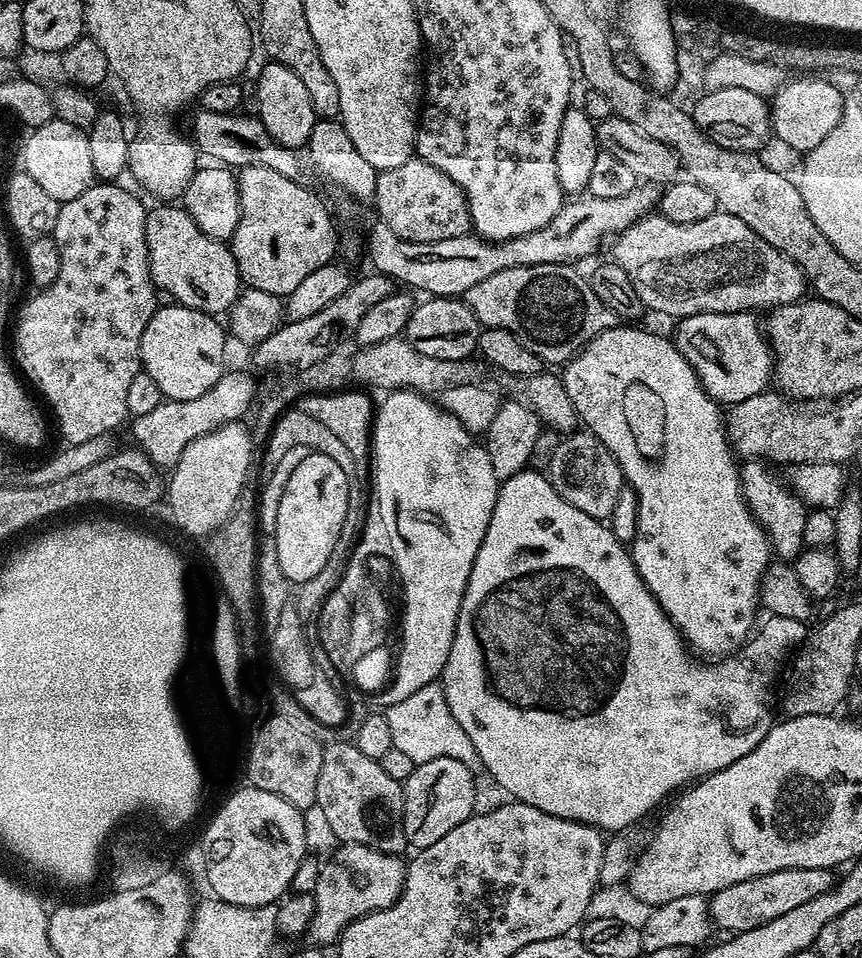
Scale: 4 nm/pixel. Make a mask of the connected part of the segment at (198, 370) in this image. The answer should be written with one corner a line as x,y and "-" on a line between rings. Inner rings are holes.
183,306
157,307
140,343
143,371
158,382
161,397
169,400
198,398
209,392
226,371
224,336
226,340
225,329
215,316

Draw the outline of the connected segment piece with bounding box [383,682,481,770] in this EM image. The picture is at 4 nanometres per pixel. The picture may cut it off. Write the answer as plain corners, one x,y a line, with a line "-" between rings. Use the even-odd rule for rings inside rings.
443,683
427,684
422,690
414,690
402,702
394,702
394,706
383,709
386,723
390,725
392,746
403,750
414,763
434,762
434,758
454,758
473,770
481,767
478,750
474,750
474,742
470,742
470,734
458,726
454,714
450,714
450,706
446,702

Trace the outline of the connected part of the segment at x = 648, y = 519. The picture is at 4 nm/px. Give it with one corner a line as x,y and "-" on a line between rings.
617,326
598,334
563,365
564,388
579,416
579,423
604,444
606,450
620,467
627,487
636,493
636,537
632,539
630,551
632,561
642,582
651,590
652,596
662,606
662,610
672,619
673,625
680,629
681,636
684,637
687,647
693,653
701,652
701,654
696,654
704,658
723,658
735,653
745,643
749,633
753,631
752,615
758,612
760,580
770,567
768,537
764,535
763,528
752,515
748,503
744,501
744,494
740,490
738,460
729,445
725,429
722,427
721,405
713,400
706,389
701,386
696,371
692,369
690,362
686,362
684,355
679,352
669,337
667,340
664,336
655,336
652,332
643,332
640,328
632,328
636,326
624,327
628,328

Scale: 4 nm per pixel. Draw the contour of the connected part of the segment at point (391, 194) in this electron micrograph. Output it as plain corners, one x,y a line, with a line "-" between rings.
413,158
402,162
402,166
385,168
376,173
376,194
374,205
379,223
390,226
398,238
406,238
410,242
429,244
430,242
442,242
446,238
455,236
467,236
472,228
472,219
468,213
468,203
464,197
464,191
460,189
442,170
430,166
430,162

